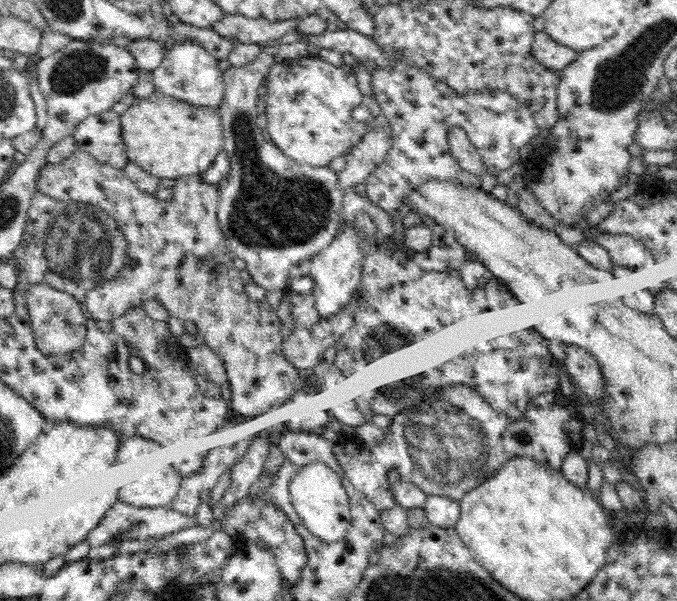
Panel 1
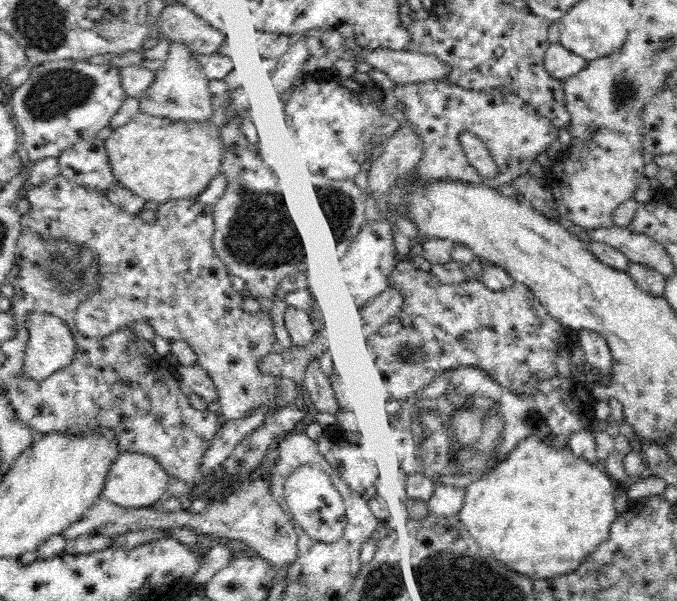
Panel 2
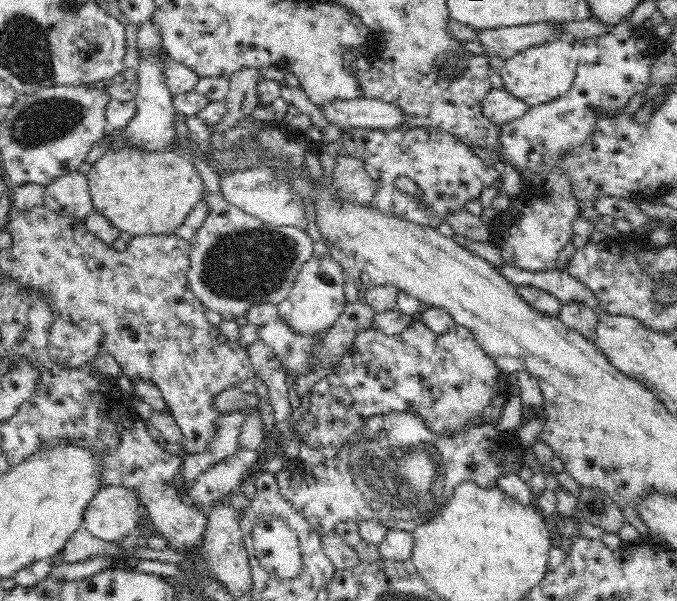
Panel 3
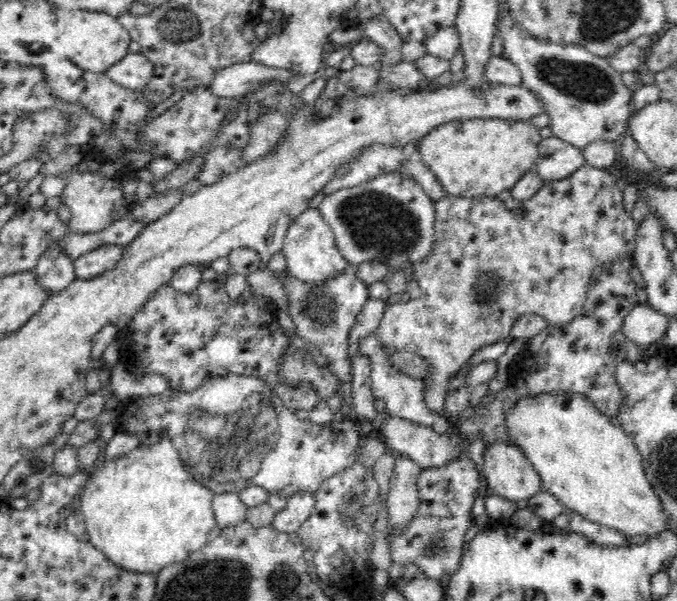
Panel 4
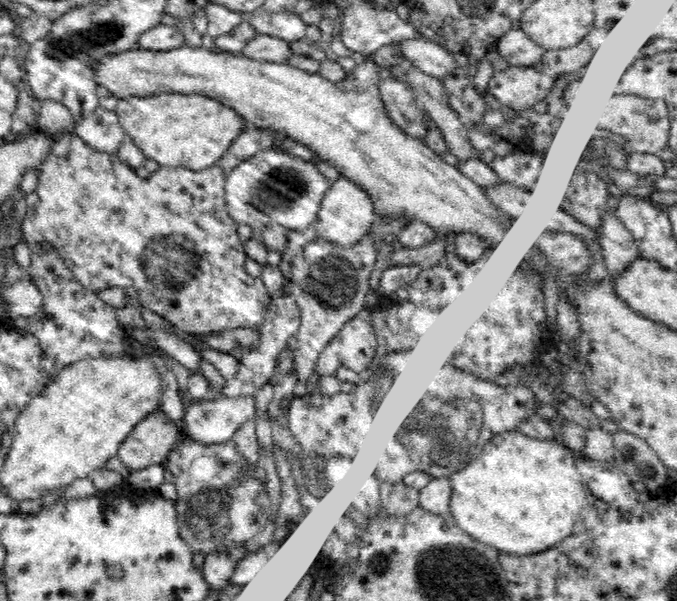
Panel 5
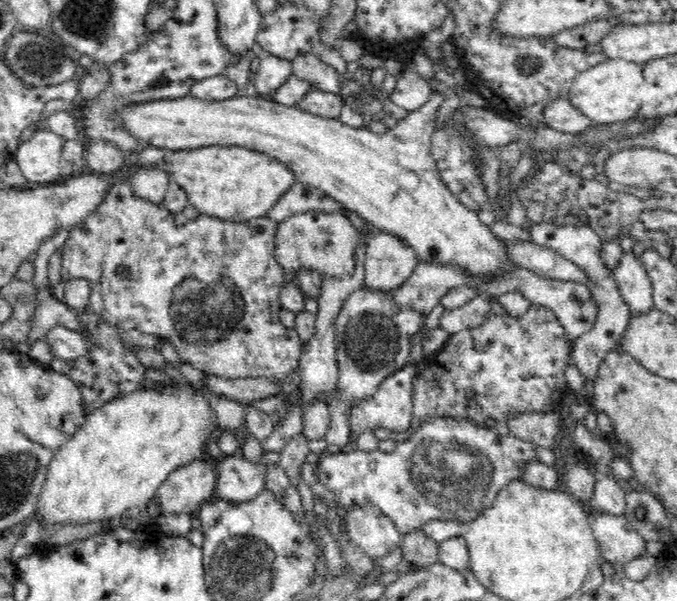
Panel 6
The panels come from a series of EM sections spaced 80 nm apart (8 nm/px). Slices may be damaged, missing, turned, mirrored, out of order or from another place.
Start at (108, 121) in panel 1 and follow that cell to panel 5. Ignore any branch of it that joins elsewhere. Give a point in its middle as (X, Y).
(103, 131)

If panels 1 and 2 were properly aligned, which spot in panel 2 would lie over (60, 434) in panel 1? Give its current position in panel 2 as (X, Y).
(44, 451)

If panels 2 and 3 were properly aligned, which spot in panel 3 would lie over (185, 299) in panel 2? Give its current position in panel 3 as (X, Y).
(154, 333)

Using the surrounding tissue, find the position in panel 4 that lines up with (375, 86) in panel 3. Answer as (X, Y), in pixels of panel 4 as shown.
(255, 47)

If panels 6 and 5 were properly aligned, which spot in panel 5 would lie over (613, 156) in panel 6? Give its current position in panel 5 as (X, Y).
(566, 87)

